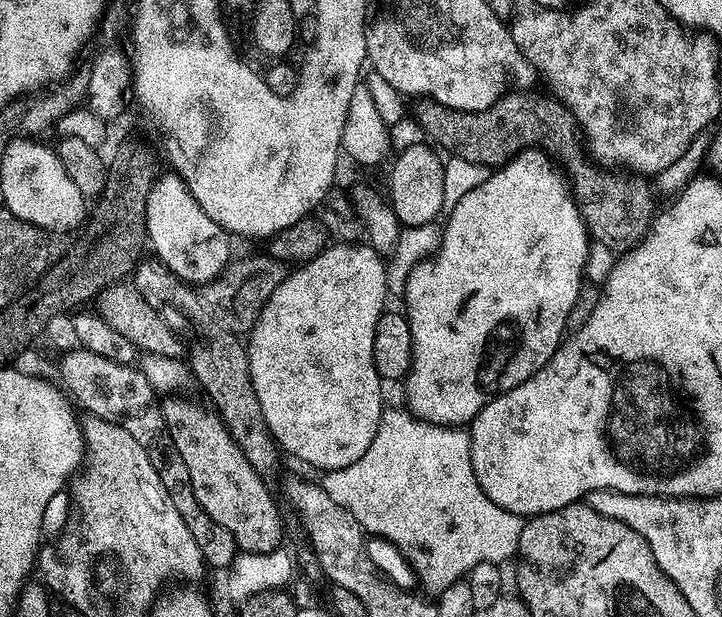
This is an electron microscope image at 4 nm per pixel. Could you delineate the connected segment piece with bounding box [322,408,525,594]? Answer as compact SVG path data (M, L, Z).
M385 408L378 422L378 434L374 434L366 454L342 470L323 473L322 479L325 495L349 511L365 533L386 539L401 551L419 587L428 594L439 594L455 580L467 577L478 562L501 565L511 561L518 550L518 538L522 538L525 517L490 502L474 474L471 435L460 426L420 420L404 408Z

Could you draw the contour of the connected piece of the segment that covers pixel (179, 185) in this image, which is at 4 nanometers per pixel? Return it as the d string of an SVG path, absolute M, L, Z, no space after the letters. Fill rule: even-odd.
M175 174L157 175L146 202L146 240L153 248L155 259L161 260L180 280L193 286L211 284L233 259L228 245L229 233L214 222L185 187L184 181Z

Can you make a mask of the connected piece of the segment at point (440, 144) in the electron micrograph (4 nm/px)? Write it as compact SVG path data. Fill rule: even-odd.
M532 90L511 91L484 112L451 112L440 104L424 102L414 119L437 149L445 148L449 157L465 159L466 162L499 166L526 148L547 152L570 181L572 195L589 237L595 243L597 240L608 252L632 252L647 234L658 211L657 193L649 177L633 170L601 166L590 155L580 123L572 111L551 95L535 96L534 93Z

